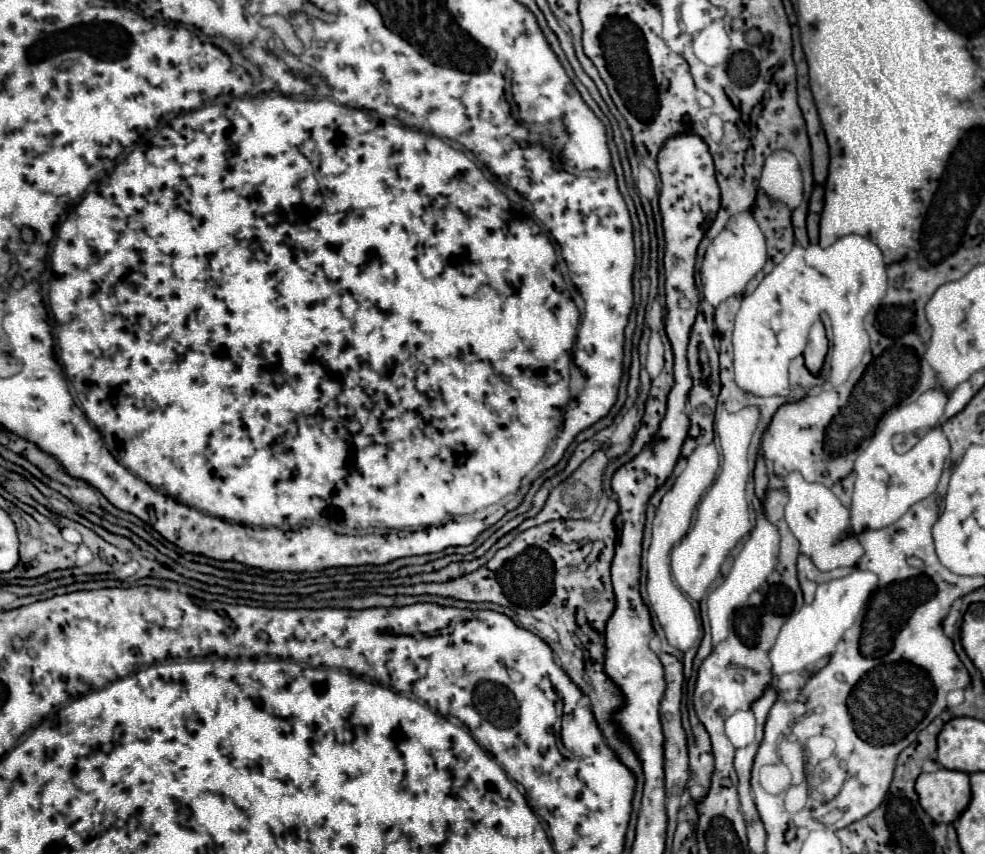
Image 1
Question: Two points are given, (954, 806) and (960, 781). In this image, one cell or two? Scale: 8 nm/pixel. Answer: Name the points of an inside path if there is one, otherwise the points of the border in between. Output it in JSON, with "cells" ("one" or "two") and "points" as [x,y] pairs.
{"cells":"one","points":[[957,794]]}

